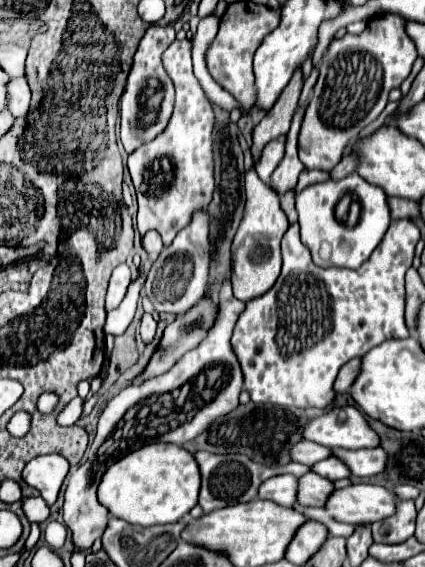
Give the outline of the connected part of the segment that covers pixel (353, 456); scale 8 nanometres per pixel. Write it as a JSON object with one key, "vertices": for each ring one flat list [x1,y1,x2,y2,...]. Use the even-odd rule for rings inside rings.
{"vertices":[[382,447,376,449,358,449,358,451,344,451,336,449,336,457,340,457,356,477,374,477,380,475,388,463,388,453]]}

